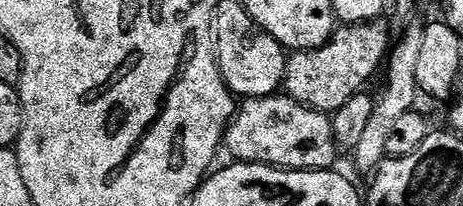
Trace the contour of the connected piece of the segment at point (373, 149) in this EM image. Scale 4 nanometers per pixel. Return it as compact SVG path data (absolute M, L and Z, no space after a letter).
M413 25L406 26L407 31L404 33L401 41L390 50L385 65L385 87L383 93L378 95L374 102L374 108L371 113L370 122L367 123L366 129L362 132L362 138L359 139L357 148L353 150L353 157L358 171L367 176L376 172L381 162L386 160L388 153L386 151L388 136L391 135L392 127L400 116L412 112L417 97L419 98L418 80L416 72L419 69L420 52L423 51L423 31L424 26Z

